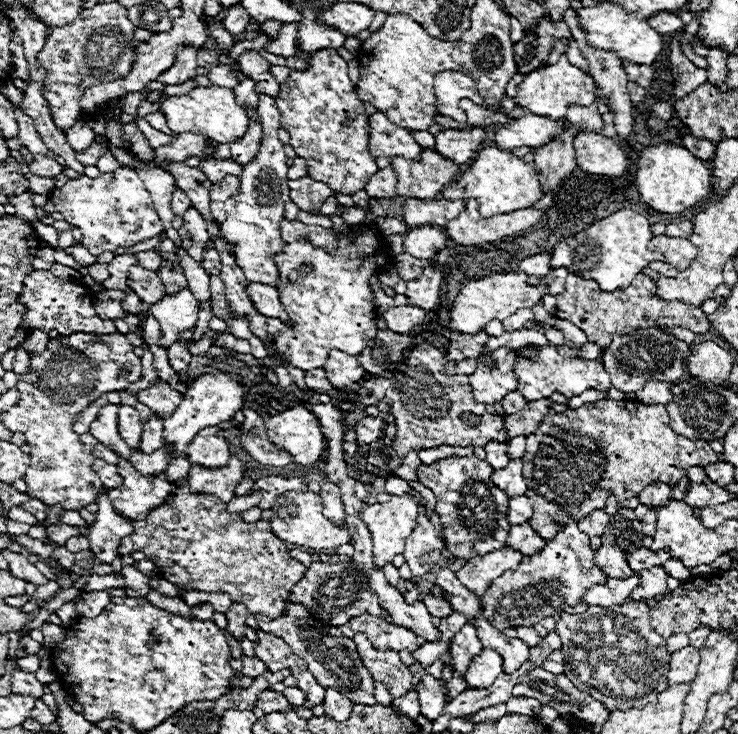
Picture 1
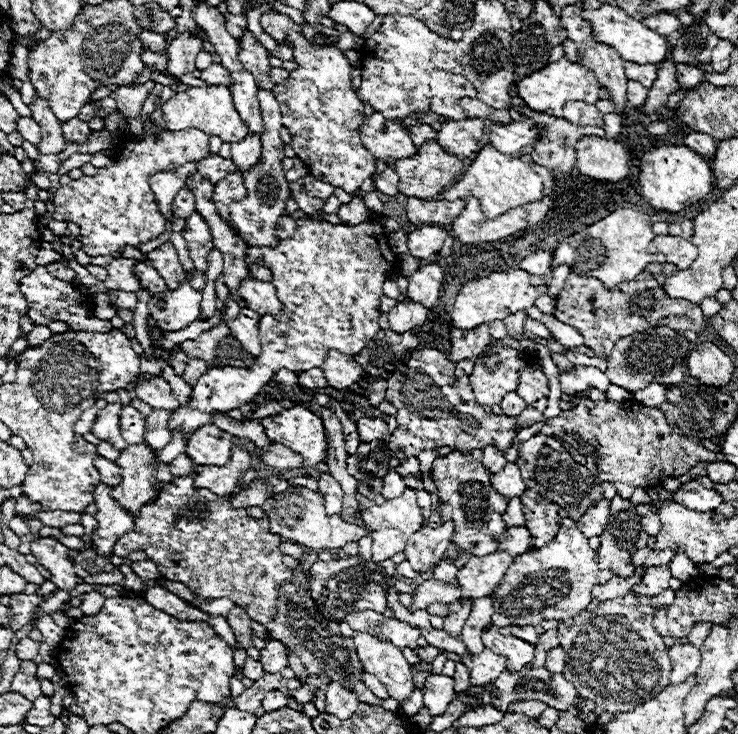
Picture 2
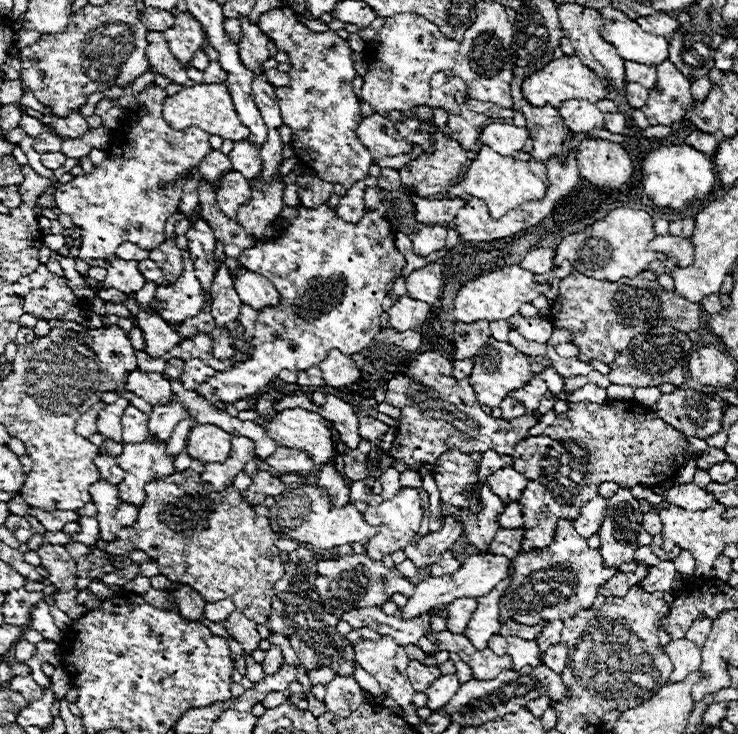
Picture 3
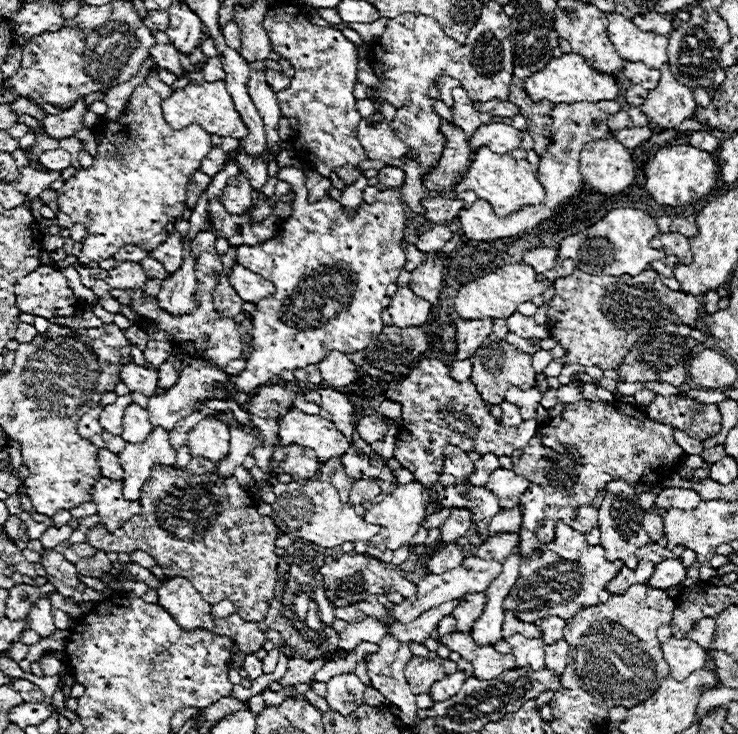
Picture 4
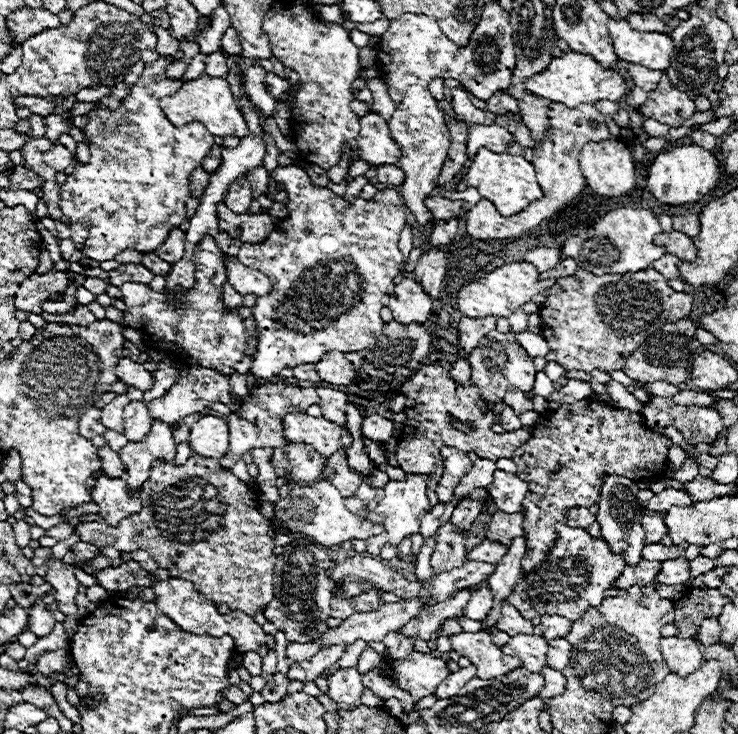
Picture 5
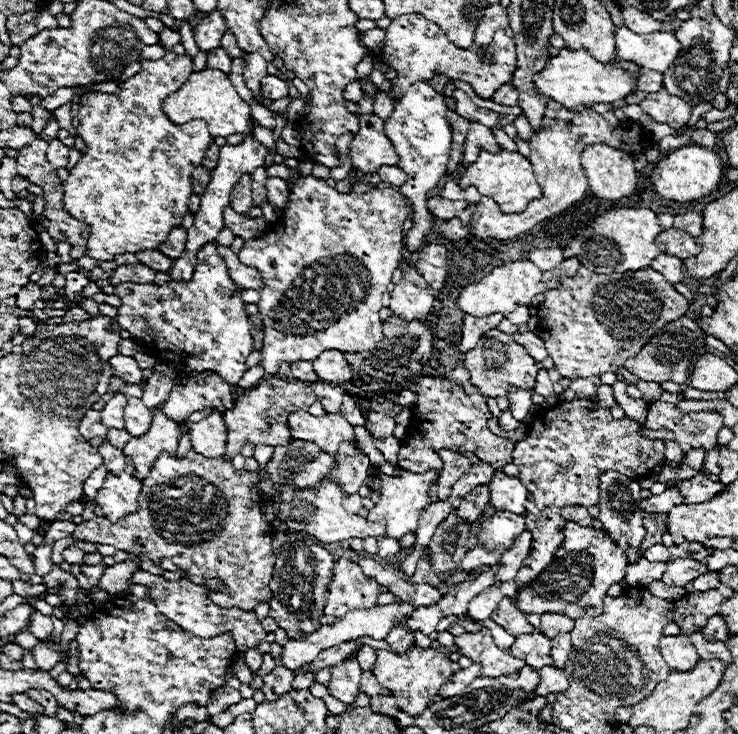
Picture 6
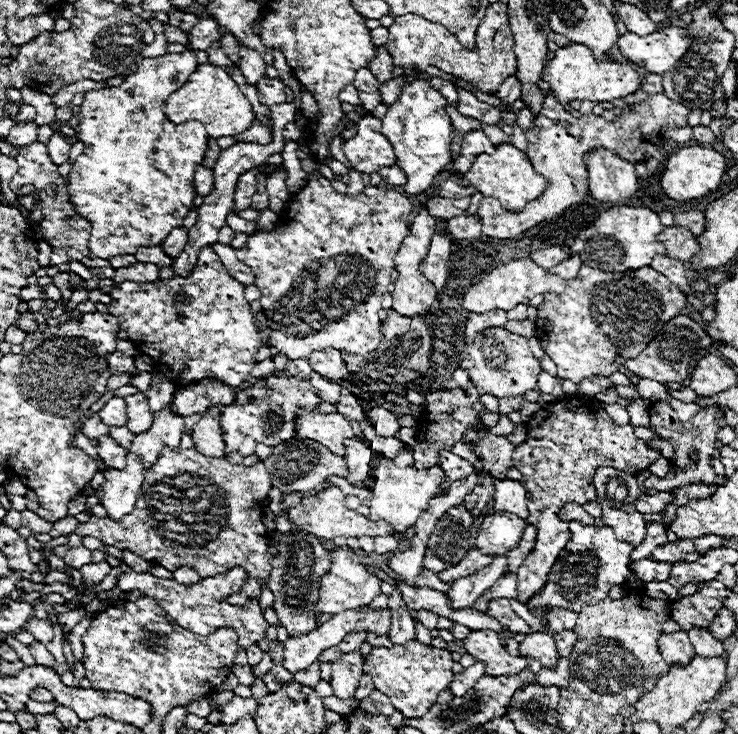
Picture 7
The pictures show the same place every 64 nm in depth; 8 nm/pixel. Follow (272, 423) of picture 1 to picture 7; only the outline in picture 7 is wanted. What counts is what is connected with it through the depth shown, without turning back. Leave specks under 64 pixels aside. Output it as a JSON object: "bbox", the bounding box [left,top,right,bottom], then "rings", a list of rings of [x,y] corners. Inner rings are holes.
{"bbox":[296,410,354,456],"rings":[[[298,410],[296,412],[296,434],[322,442],[332,454],[344,456],[344,440],[354,438],[350,422],[334,412],[334,414],[314,414],[308,410]]]}

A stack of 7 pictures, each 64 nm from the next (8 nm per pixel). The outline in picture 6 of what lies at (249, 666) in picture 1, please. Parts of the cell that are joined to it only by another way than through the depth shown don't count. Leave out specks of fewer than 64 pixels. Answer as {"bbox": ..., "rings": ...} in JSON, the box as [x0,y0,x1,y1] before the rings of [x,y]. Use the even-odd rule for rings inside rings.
{"bbox":[244,650,262,674],"rings":[[[248,650],[248,652],[244,654],[244,660],[246,660],[248,668],[256,674],[258,668],[260,668],[260,664],[262,664],[262,654],[260,654],[258,650]]]}

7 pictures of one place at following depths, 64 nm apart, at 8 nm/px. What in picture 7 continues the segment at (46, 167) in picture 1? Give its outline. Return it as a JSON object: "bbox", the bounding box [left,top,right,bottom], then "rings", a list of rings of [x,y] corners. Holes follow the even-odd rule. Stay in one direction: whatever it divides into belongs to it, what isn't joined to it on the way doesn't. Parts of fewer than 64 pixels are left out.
{"bbox":[46,134,70,166],"rings":[[[54,134],[46,146],[48,146],[48,156],[50,156],[50,160],[52,160],[56,166],[68,162],[70,144],[66,144],[66,140],[64,140],[60,134]]]}

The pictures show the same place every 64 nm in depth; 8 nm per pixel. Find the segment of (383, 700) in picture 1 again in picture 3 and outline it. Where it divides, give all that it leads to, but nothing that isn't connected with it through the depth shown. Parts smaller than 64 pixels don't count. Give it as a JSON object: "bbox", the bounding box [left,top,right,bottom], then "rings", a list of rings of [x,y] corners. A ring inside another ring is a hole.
{"bbox":[353,664,384,696],"rings":[[[356,664],[353,675],[364,690],[370,692],[373,696],[384,696],[384,692],[381,690],[378,682],[364,671],[359,664]]]}

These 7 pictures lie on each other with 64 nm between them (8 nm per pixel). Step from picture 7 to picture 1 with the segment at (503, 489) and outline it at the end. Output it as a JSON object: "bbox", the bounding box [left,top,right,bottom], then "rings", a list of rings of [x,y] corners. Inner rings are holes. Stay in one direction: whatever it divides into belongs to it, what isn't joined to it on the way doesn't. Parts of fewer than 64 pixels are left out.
{"bbox":[492,460,526,496],"rings":[[[510,460],[506,468],[502,470],[496,470],[492,474],[492,482],[502,490],[506,492],[506,496],[524,496],[526,492],[526,482],[522,478],[522,460]]]}

